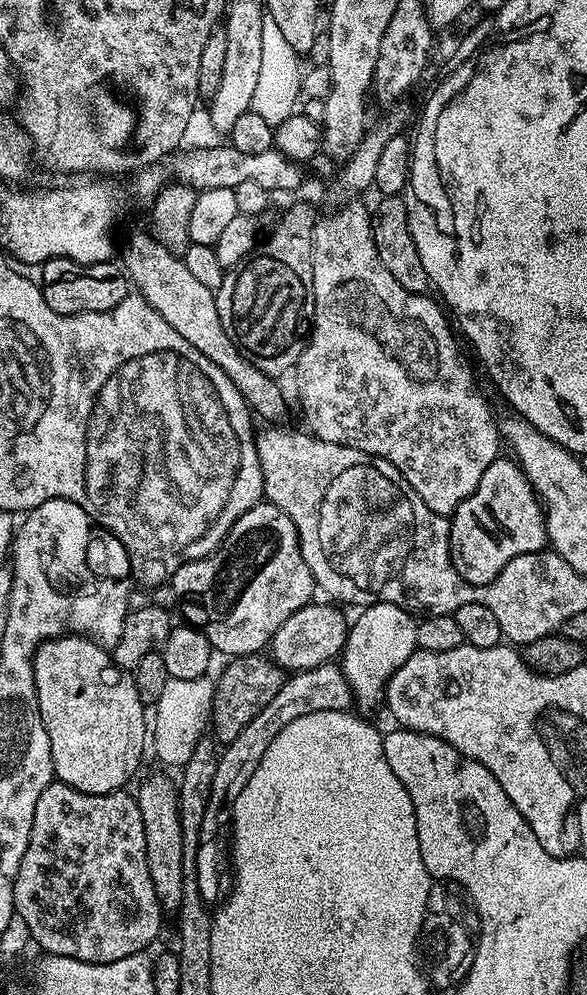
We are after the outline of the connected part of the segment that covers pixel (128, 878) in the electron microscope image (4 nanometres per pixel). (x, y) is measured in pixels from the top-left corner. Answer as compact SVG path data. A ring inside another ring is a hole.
M53 782L38 797L38 806L34 806L34 826L30 826L30 846L26 846L26 854L22 854L22 866L18 866L18 878L14 882L14 902L15 913L21 915L29 926L31 939L36 944L40 943L47 955L69 956L87 964L109 964L135 952L144 952L147 944L160 932L162 909L154 894L154 882L150 882L150 870L146 866L146 830L142 826L142 814L136 805L135 795L128 793L127 796L126 793L121 790L95 796L74 790L68 784Z

